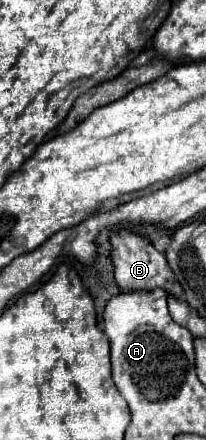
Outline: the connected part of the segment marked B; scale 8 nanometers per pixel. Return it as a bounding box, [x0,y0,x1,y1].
[111,231,183,299]

